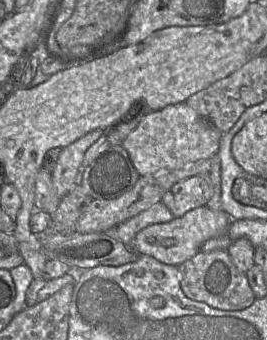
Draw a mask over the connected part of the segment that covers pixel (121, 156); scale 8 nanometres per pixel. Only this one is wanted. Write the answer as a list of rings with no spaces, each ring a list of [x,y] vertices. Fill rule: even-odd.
[[[114,145],[81,170],[79,183],[93,200],[114,199],[130,190],[139,173],[121,145]]]

